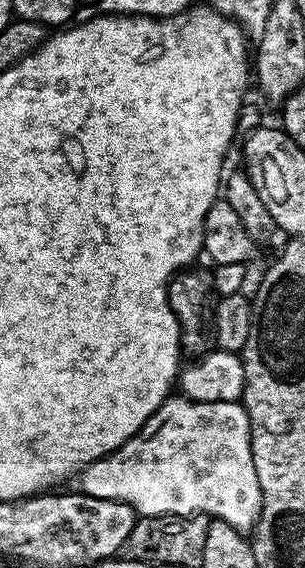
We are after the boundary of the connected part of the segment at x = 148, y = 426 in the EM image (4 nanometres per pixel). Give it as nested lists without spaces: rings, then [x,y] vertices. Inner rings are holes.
[[[181,395],[171,396],[143,423],[141,431],[135,437],[129,437],[115,453],[109,453],[107,457],[101,457],[90,465],[84,466],[82,472],[77,474],[77,481],[77,492],[87,493],[96,499],[123,501],[133,507],[135,514],[144,517],[163,517],[165,513],[180,515],[181,517],[201,515],[207,519],[227,521],[233,529],[239,531],[250,531],[258,524],[258,516],[262,510],[262,492],[260,491],[260,483],[256,479],[256,467],[252,463],[250,420],[246,414],[246,408],[238,401],[192,401],[190,398]]]

